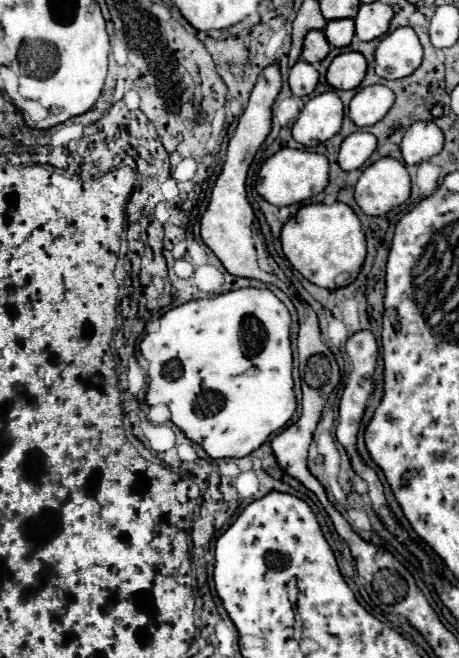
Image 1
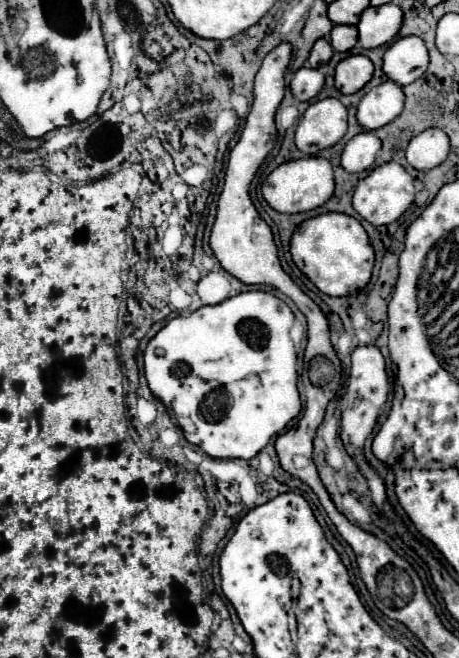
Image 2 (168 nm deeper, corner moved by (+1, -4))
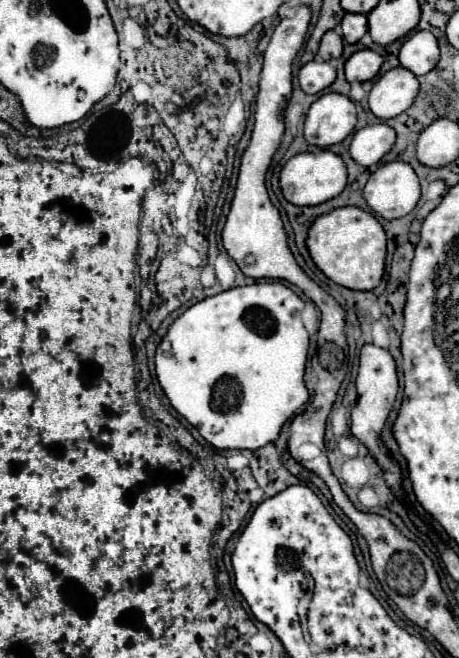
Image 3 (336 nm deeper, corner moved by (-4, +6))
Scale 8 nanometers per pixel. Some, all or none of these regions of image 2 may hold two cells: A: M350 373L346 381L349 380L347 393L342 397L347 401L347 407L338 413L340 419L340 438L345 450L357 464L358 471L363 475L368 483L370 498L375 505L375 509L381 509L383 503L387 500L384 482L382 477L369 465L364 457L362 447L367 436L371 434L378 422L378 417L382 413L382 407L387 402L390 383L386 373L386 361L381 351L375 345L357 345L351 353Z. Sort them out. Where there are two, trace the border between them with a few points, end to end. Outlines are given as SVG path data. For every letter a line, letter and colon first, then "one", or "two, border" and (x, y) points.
A: one

